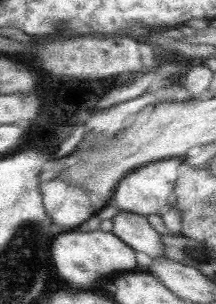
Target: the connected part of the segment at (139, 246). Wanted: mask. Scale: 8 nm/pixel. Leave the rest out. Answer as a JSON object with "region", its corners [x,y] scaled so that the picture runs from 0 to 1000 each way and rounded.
{"region":[[[551,694],[519,714],[509,763],[630,832],[671,832],[694,852],[759,845],[750,776],[653,707]]]}

